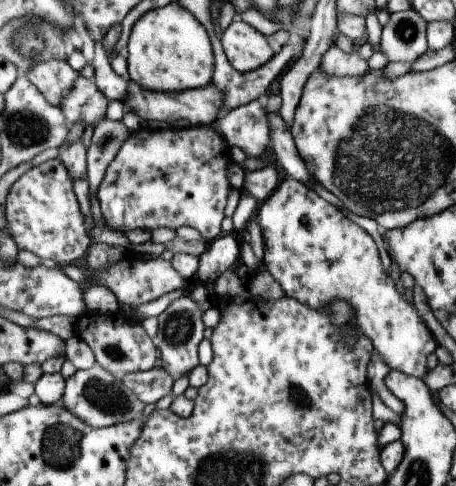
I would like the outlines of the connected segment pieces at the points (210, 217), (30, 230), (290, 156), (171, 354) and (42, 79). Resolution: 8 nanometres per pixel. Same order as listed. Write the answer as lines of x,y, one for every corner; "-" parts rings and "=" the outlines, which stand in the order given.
190,125
185,129
169,130
152,130
144,126
133,131
131,138
123,144
123,148
109,165
105,180
99,186
99,204
107,226
119,232
153,231
163,227
177,231
187,226
199,230
208,243
215,241
223,234
221,224
225,220
225,206
234,189
229,182
231,162
230,144
211,125
=
56,158
47,160
21,176
8,194
5,210
8,220
6,230
11,232
19,249
28,250
43,260
54,260
57,266
63,267
81,262
93,241
86,225
86,216
83,216
82,204
79,204
74,189
74,177
61,161
=
267,109
267,116
269,117
273,152
287,177
292,177
304,185
314,182
299,158
291,126
283,120
279,112
269,112
=
188,295
179,297
169,308
158,316
158,332
154,338
154,343
160,351
160,357
167,364
165,370
169,376
175,378
190,378
191,372
199,366
199,347
205,338
205,324
203,324
203,310
201,306
=
65,59
37,62
29,68
26,76
55,106
61,106
61,100
71,94
80,77

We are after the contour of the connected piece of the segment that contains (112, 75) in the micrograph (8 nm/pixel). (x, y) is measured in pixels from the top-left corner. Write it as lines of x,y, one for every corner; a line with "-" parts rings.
94,42
94,56
90,66
93,68
93,78
99,90
111,100
123,101
129,96
128,80
121,78
112,69
112,59
102,42

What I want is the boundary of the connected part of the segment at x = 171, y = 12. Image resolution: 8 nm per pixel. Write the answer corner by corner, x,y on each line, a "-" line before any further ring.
172,3
145,13
132,28
128,44
128,68
133,81
143,89
155,92
183,92
205,88
212,84
215,56
205,26
195,18
195,13

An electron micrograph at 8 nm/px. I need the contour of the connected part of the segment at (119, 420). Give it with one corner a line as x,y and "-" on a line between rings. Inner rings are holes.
99,363
89,369
77,370
66,379
66,394
61,404
82,418
91,428
105,428
131,422
139,418
146,405
117,375

